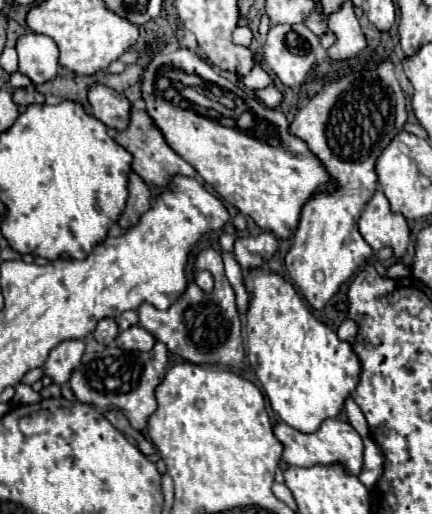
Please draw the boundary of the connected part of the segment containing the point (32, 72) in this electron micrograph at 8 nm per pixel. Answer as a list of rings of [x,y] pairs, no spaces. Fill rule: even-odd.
[[[26,33],[16,41],[18,71],[34,85],[50,81],[58,73],[58,47],[46,35]]]

